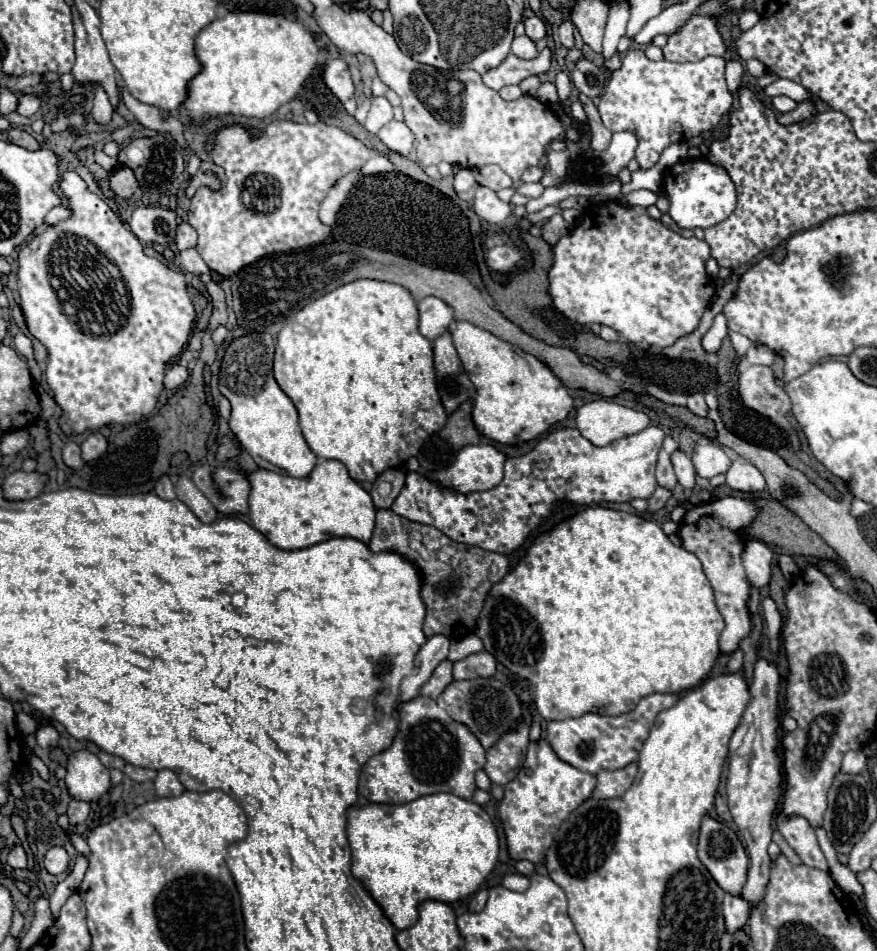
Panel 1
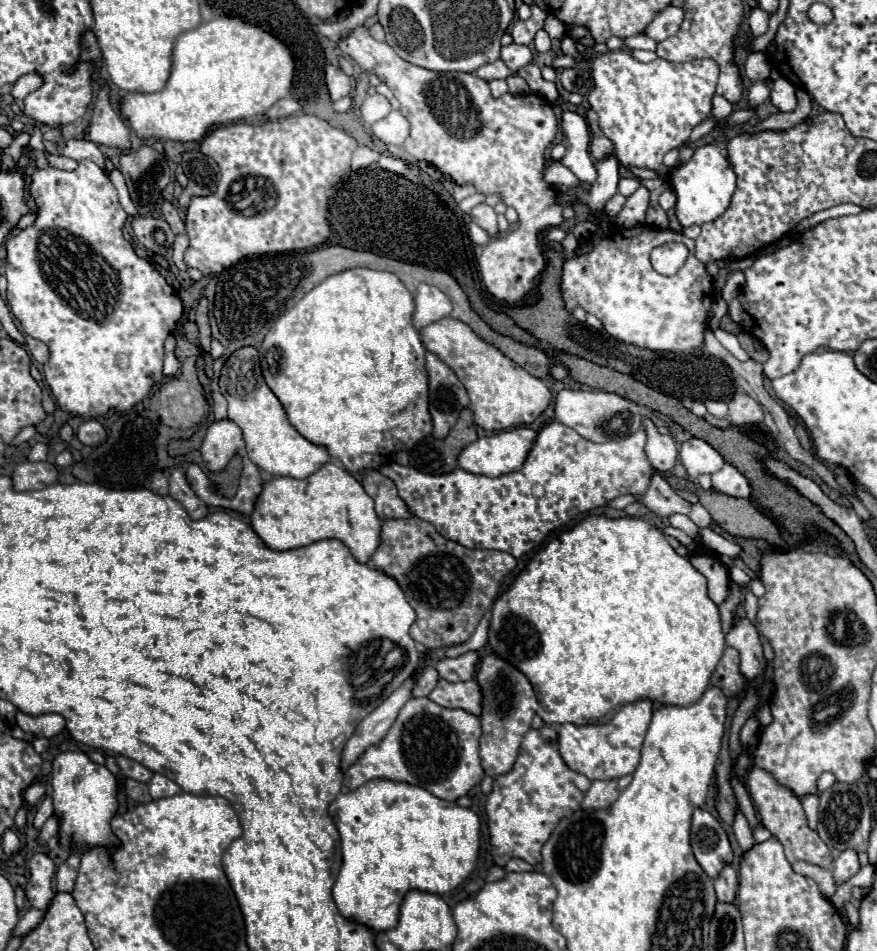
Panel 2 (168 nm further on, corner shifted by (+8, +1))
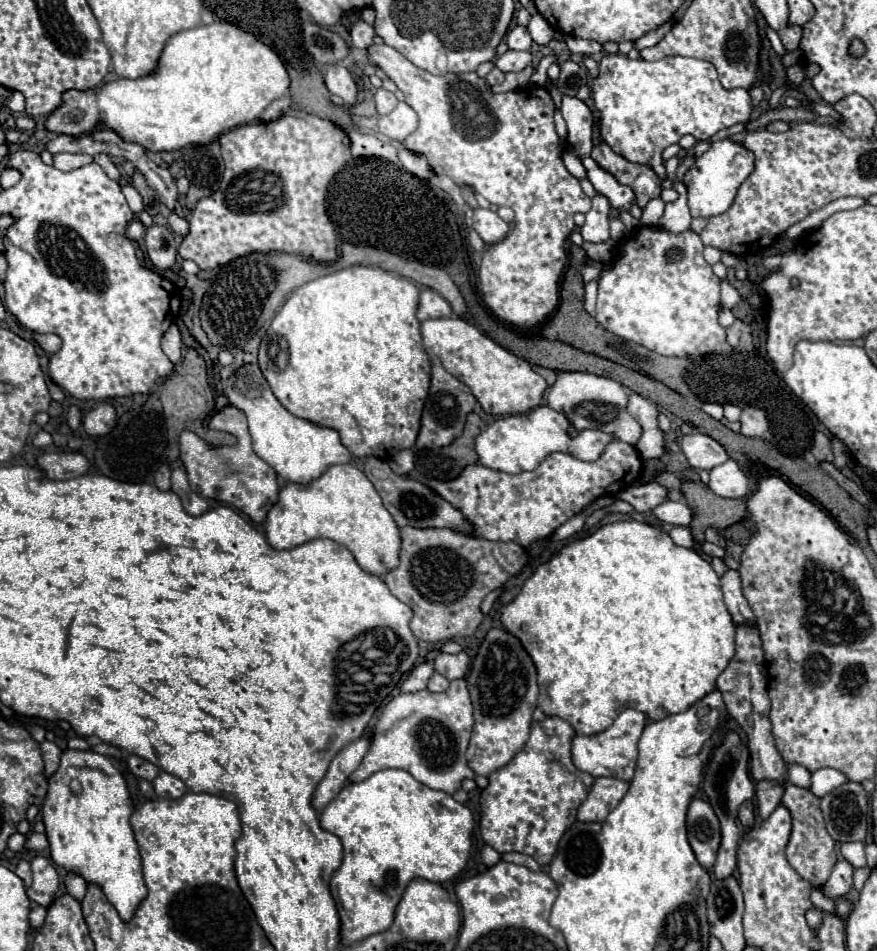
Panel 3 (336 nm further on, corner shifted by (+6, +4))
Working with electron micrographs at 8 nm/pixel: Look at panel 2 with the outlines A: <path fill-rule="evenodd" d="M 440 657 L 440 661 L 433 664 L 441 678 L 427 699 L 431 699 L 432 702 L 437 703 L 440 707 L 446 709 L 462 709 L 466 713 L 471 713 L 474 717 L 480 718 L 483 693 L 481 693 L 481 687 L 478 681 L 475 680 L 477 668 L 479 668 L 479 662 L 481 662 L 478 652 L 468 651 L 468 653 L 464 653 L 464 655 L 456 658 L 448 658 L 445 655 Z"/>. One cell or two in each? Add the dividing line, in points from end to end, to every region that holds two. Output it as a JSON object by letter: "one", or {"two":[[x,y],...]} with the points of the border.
{"A":{"two":[[440,678],[450,681],[474,679]]}}

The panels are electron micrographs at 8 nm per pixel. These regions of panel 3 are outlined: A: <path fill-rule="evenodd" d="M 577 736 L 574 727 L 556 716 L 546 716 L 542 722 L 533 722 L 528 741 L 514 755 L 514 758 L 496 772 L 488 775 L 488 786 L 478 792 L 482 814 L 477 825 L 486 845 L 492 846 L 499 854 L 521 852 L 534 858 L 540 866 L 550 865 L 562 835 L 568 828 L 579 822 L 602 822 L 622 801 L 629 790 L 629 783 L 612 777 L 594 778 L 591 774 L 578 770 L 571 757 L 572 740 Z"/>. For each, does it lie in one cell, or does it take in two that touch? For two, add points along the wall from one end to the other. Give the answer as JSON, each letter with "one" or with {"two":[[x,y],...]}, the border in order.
{"A":{"two":[[595,779],[585,799],[577,808],[577,820]]}}

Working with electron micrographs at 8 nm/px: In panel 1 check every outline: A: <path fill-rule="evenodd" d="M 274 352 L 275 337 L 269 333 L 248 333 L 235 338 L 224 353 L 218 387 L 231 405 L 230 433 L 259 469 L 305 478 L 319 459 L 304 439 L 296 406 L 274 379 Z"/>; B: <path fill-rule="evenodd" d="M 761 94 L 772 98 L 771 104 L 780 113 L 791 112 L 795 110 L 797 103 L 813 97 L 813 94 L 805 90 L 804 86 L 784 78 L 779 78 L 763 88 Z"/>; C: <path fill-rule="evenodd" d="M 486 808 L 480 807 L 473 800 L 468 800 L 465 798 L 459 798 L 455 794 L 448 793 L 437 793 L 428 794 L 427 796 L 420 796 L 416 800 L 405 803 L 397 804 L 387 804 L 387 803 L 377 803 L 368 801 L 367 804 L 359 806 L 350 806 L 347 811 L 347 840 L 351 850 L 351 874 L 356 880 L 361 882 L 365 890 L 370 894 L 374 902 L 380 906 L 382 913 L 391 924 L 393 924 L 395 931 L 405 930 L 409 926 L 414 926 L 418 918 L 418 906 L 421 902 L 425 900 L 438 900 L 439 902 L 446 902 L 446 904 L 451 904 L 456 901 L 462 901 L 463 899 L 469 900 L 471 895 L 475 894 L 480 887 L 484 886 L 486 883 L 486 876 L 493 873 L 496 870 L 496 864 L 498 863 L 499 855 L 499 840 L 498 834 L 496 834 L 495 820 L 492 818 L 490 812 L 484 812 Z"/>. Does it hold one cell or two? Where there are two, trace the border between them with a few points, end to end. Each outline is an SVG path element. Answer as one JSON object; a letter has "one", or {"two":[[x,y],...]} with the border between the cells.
{"A":"one","B":{"two":[[771,97],[784,94],[797,102]]},"C":"one"}

